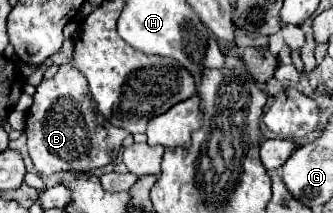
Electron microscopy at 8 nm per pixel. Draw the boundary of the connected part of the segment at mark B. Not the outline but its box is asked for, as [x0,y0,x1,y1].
[26,64,128,176]

